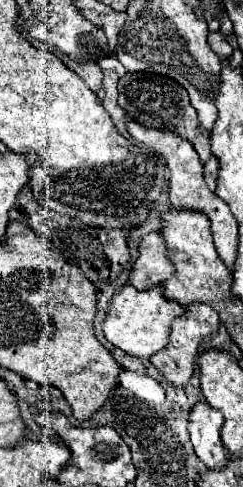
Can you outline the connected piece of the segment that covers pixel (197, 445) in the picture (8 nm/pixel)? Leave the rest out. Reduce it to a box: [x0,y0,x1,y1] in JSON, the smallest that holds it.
[189,403,227,469]

